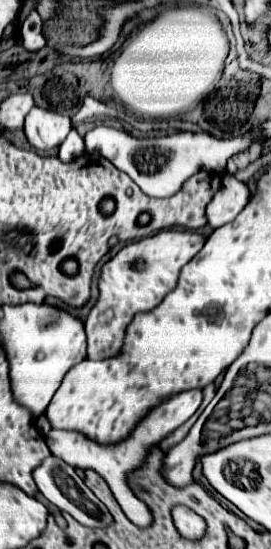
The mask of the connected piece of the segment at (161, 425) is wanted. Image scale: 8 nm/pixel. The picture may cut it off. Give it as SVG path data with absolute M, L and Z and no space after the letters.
M199 389L177 393L177 397L173 397L173 401L165 401L165 405L161 405L161 409L153 409L153 413L149 413L149 421L145 421L145 425L137 425L137 429L133 431L133 437L129 437L129 441L121 441L121 445L93 445L93 441L89 441L87 437L81 437L79 433L69 433L69 431L51 431L47 437L47 445L55 457L63 459L71 467L83 469L83 471L85 469L97 471L107 481L113 497L117 499L117 503L121 505L121 509L125 513L125 517L139 527L149 527L153 523L153 517L149 517L149 507L131 491L131 487L127 485L127 475L145 465L149 449L153 445L159 445L161 439L165 439L171 431L175 431L179 425L183 425L197 411L197 407L201 405L201 399L203 399L203 395Z

